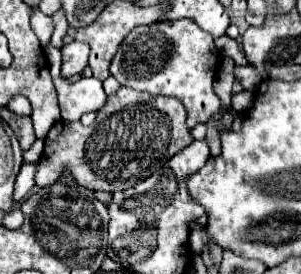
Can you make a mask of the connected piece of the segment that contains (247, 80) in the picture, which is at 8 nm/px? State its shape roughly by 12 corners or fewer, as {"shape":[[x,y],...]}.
{"shape":[[235,66],[235,78],[245,90],[261,82],[251,66]]}

